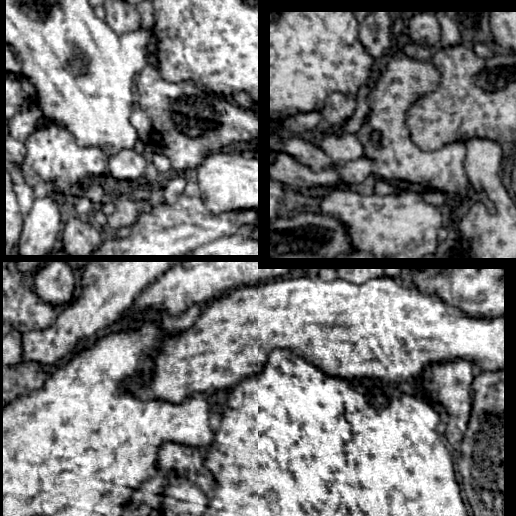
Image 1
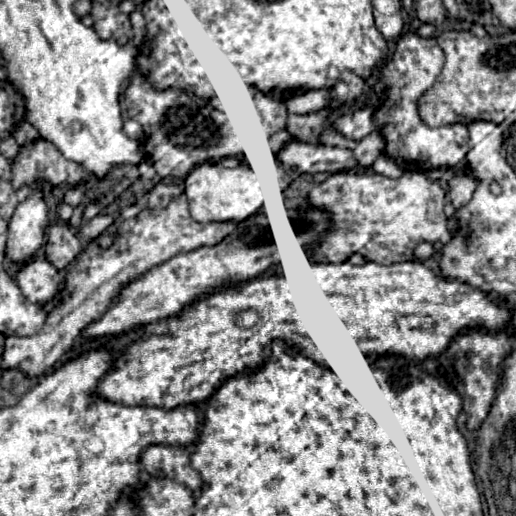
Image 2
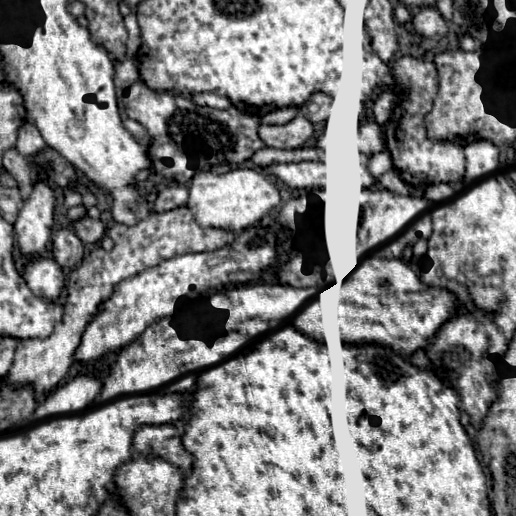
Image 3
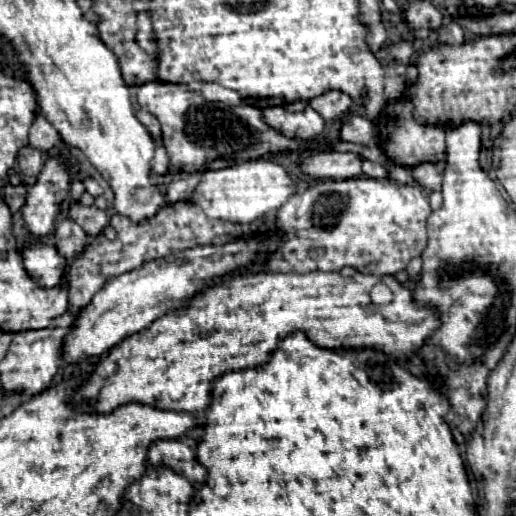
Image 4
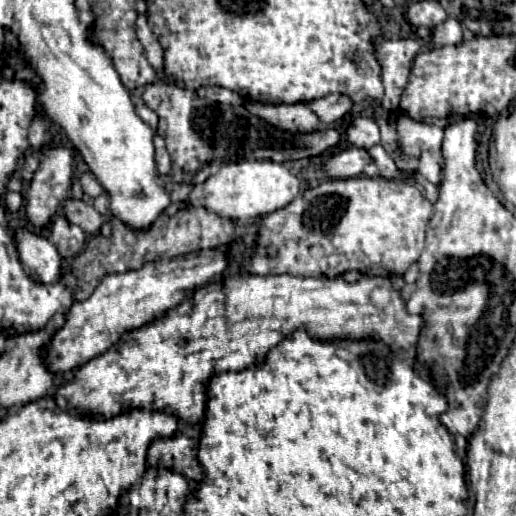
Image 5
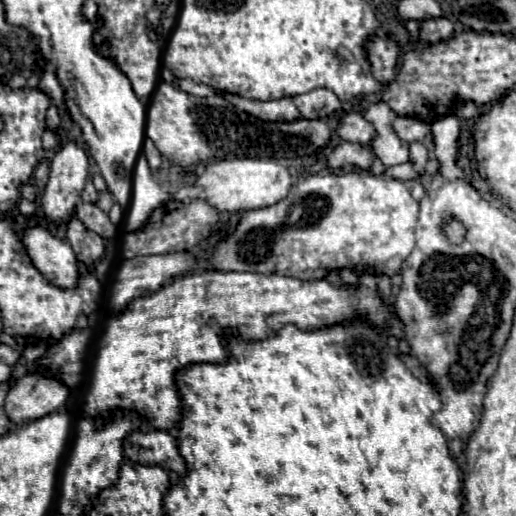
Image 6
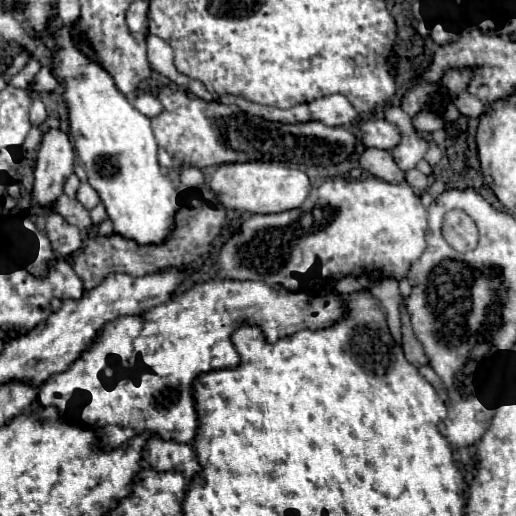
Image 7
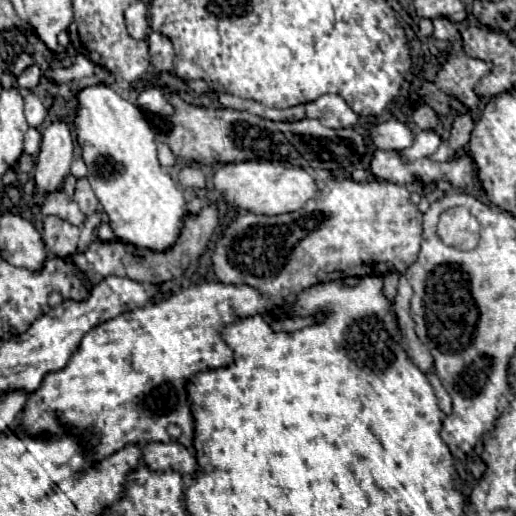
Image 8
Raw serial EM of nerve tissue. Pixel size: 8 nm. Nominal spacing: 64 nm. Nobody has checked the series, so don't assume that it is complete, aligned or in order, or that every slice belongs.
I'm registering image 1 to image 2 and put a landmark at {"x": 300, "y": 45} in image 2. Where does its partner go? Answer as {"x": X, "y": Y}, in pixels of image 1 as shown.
{"x": 289, "y": 69}

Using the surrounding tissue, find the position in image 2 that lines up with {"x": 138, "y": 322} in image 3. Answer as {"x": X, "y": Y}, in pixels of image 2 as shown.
{"x": 136, "y": 320}

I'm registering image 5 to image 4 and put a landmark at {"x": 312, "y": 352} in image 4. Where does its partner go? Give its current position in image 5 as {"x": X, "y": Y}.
{"x": 312, "y": 352}

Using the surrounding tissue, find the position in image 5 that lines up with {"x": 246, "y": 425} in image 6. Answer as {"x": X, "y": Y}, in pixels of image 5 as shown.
{"x": 258, "y": 429}

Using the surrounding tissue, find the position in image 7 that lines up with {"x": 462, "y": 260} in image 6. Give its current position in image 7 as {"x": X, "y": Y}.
{"x": 471, "y": 263}

